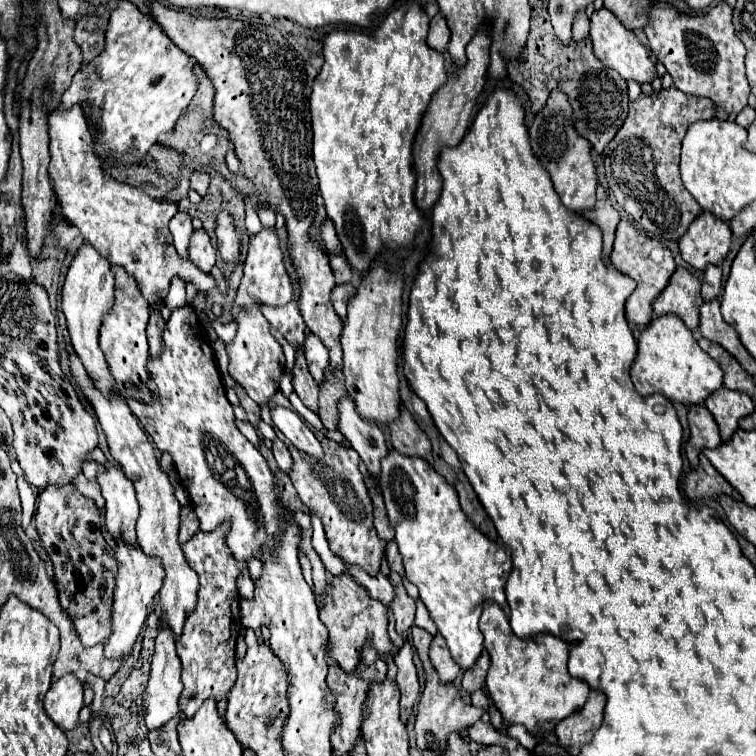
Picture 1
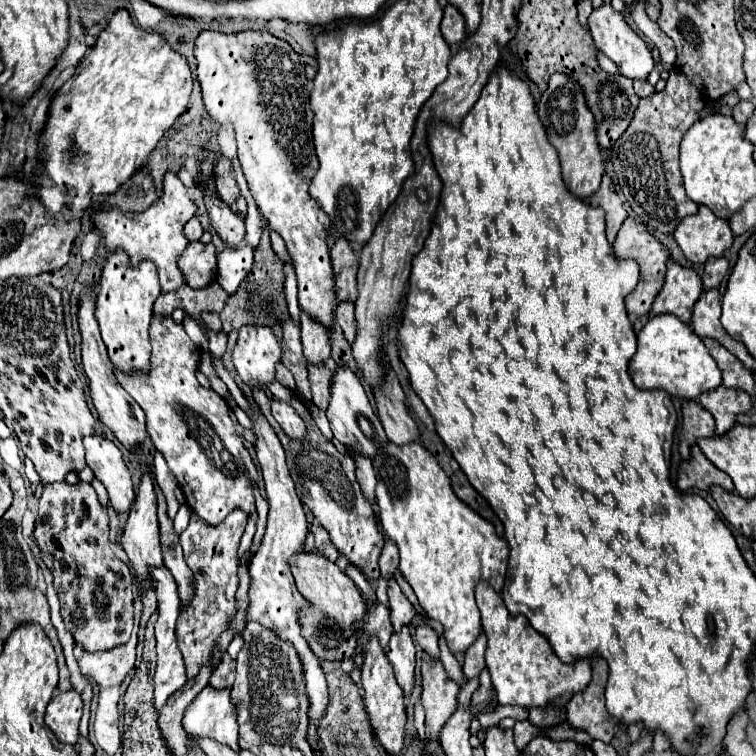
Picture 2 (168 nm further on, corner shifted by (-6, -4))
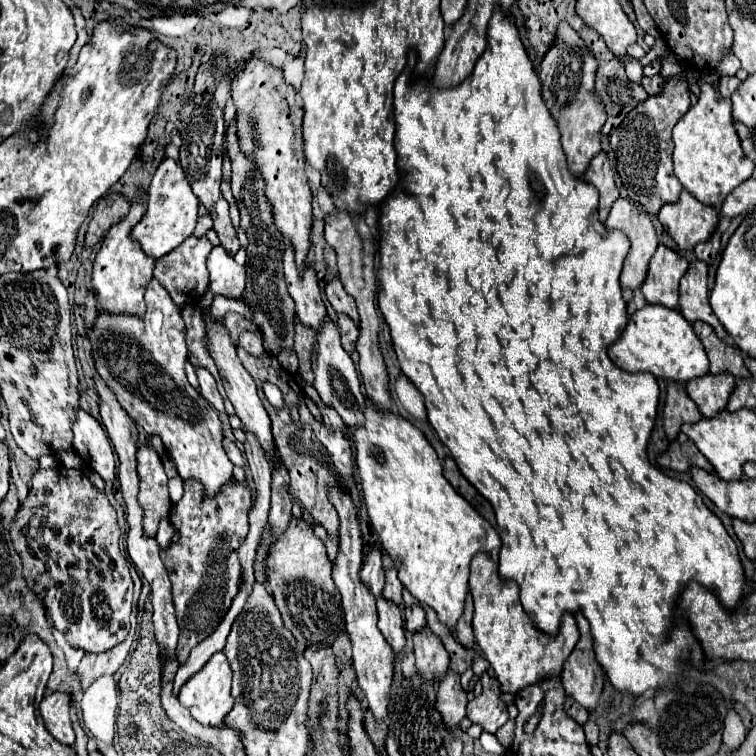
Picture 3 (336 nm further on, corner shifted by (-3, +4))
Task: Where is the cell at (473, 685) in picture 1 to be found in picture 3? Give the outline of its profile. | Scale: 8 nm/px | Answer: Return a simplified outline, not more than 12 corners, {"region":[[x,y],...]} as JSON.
{"region":[[468,596],[456,626],[456,640],[464,648],[476,642],[472,630],[474,604]]}

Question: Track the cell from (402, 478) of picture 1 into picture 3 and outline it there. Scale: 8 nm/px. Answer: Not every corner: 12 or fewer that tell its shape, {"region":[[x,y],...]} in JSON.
{"region":[[402,416],[352,432],[400,582],[454,630],[498,532]]}

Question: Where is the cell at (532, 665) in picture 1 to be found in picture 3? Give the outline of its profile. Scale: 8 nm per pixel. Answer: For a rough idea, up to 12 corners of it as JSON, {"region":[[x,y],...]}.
{"region":[[488,554],[470,566],[474,634],[502,692],[560,676],[578,644],[524,612]]}

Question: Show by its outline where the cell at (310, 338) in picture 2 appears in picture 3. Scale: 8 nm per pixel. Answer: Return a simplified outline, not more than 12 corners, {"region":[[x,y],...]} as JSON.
{"region":[[294,248],[284,252],[284,274],[296,318],[316,332],[326,306],[312,268],[298,276]]}

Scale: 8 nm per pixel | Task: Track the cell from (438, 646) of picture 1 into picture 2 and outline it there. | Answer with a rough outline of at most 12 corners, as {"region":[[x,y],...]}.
{"region":[[427,624],[415,628],[415,640],[427,654],[439,658],[439,638]]}

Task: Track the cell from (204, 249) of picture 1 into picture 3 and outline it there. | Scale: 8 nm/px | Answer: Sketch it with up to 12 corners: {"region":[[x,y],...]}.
{"region":[[188,236],[156,260],[172,300],[196,304],[208,290],[206,236]]}

